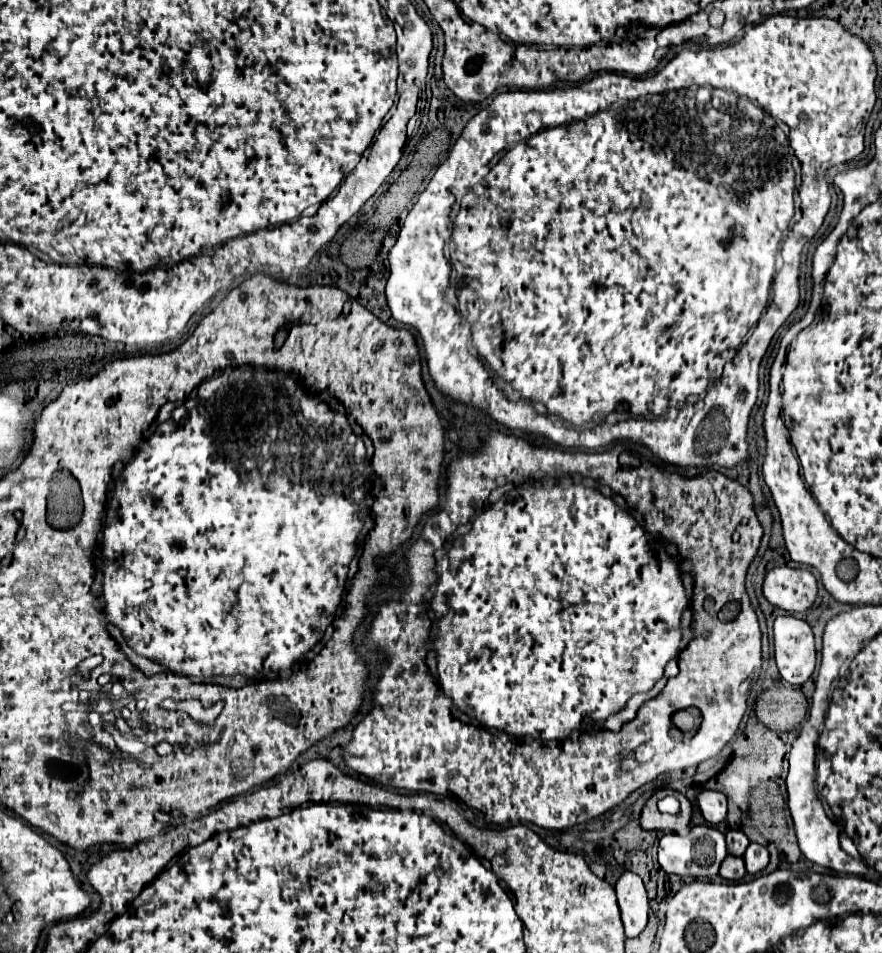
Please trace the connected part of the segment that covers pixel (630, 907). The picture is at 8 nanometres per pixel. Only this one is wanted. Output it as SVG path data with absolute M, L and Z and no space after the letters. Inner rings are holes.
M625 871L619 877L615 891L619 899L625 935L627 937L641 935L641 931L647 927L649 921L649 897L641 877L631 871Z

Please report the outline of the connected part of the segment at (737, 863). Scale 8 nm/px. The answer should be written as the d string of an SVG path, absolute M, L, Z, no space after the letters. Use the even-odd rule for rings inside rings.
M727 855L727 859L721 863L721 869L719 869L719 875L723 879L729 879L729 881L739 881L745 877L745 863L741 857L733 857L733 855Z

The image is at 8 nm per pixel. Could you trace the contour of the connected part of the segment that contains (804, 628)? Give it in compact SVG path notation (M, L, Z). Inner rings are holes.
M777 617L775 633L775 661L781 677L801 687L815 671L815 637L807 621L797 617Z

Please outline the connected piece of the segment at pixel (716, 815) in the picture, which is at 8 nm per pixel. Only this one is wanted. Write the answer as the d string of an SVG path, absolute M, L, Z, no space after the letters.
M701 791L697 795L699 809L709 825L719 825L727 817L727 797L719 791Z

